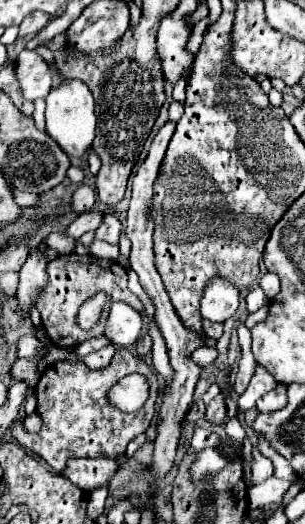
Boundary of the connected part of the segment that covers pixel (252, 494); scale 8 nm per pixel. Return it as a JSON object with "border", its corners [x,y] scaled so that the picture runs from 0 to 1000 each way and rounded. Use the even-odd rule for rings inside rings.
{"border":[[[882,910],[875,918],[816,929],[816,968],[856,968],[875,964],[889,956],[921,956],[921,948],[934,945],[934,937],[948,933],[948,918],[908,914],[908,910]]]}

